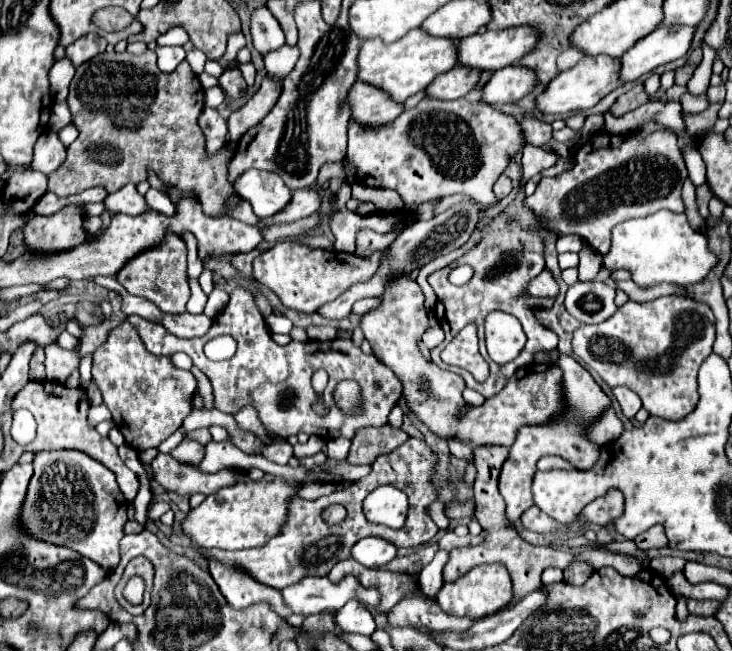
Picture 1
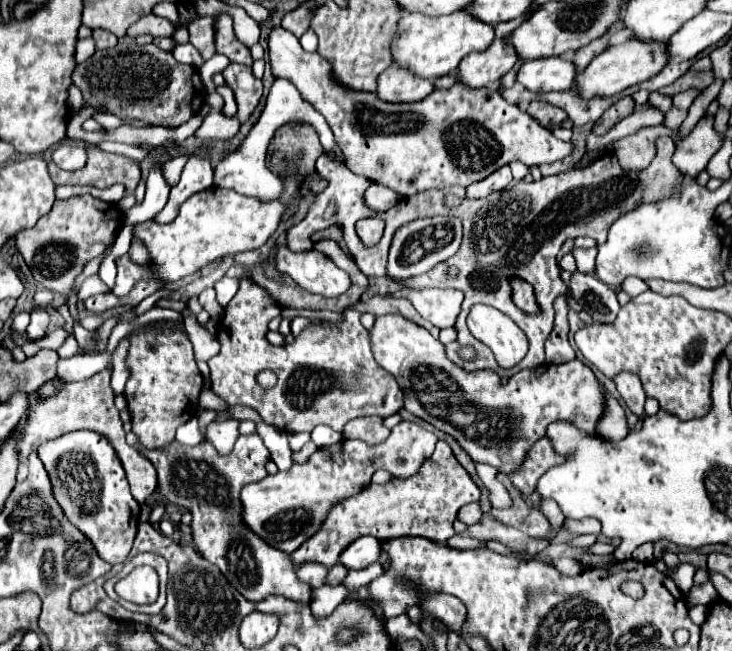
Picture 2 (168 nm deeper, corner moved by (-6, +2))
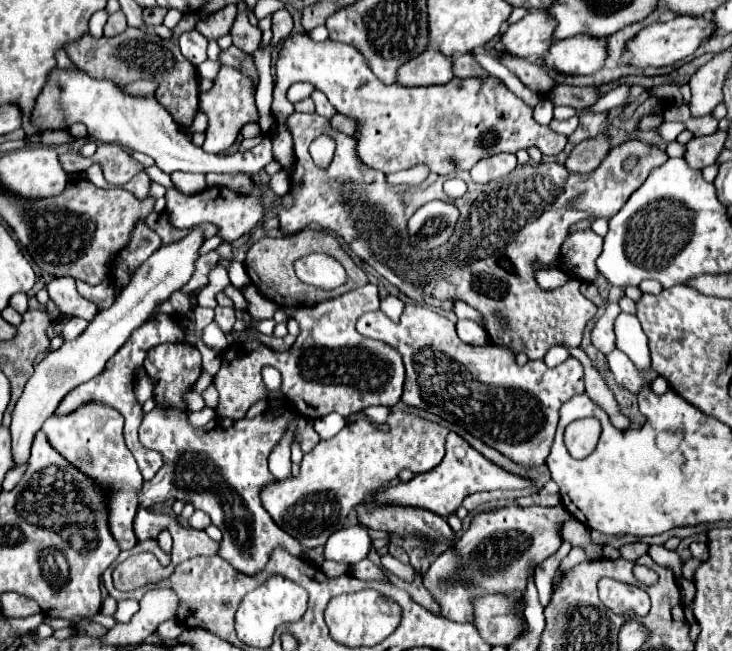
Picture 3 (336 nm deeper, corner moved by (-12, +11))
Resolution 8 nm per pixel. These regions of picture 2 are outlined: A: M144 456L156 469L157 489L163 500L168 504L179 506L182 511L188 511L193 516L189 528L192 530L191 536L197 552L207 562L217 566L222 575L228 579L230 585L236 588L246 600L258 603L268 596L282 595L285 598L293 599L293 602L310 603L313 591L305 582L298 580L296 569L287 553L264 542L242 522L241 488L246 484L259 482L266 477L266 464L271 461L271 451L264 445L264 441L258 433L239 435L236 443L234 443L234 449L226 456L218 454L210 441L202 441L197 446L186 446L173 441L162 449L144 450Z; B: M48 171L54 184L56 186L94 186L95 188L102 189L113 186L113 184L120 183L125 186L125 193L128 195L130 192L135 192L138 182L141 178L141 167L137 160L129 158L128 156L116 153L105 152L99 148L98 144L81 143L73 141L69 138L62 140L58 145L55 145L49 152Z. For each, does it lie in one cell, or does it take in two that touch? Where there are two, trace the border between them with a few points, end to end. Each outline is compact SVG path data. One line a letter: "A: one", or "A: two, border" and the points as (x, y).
A: one
B: two, border (82, 143), (86, 154), (86, 161), (81, 168), (61, 170), (49, 160)

